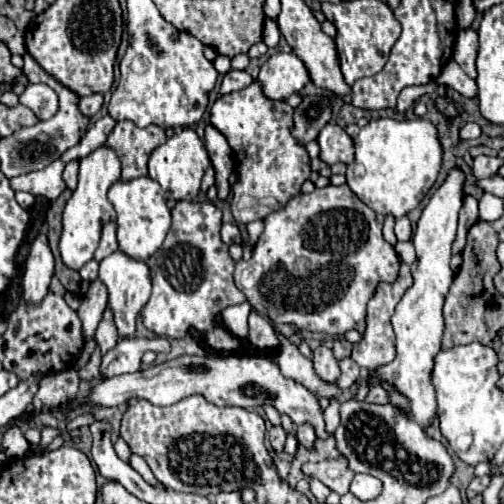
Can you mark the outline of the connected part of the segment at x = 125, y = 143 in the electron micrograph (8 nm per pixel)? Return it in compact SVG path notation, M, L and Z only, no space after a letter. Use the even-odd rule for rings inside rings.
M118 122L106 140L106 146L114 148L122 162L122 180L132 180L148 174L148 158L154 148L166 142L166 134L160 126L138 128L134 122Z

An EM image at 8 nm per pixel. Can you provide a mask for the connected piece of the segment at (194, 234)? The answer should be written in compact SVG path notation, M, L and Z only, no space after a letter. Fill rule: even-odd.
M178 202L172 208L172 228L164 244L150 256L150 262L148 262L150 276L152 276L152 296L140 310L140 318L148 330L156 332L158 336L180 340L194 328L202 332L206 342L216 350L240 348L240 340L236 340L220 324L220 312L224 308L246 302L246 296L236 288L232 280L234 260L228 254L228 246L220 240L220 226L222 226L222 212L212 202Z

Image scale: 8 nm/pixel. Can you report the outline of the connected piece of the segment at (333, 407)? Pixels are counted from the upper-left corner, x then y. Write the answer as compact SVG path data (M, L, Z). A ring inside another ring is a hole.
M330 400L330 406L324 410L326 416L326 428L330 428L330 434L336 430L338 426L338 402Z

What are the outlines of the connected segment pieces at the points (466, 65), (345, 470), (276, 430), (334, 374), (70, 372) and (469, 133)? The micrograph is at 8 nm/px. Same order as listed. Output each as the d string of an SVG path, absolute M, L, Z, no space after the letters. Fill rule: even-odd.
M470 28L460 30L454 44L454 60L470 78L476 78L476 54L478 54L478 34Z
M336 456L332 460L322 460L322 462L304 462L302 472L308 478L320 480L322 484L326 484L330 490L338 494L346 494L354 478L354 472L350 470L344 456Z
M272 426L270 428L270 444L276 452L284 450L284 440L286 440L286 432L282 426Z
M322 344L322 346L318 346L318 348L314 350L312 360L314 360L316 374L318 374L324 382L334 384L334 382L338 380L338 376L340 376L338 360L334 358L334 354L332 354L332 350L330 350L328 346L324 346L324 344Z
M74 368L46 374L40 380L34 398L40 398L46 408L50 408L50 404L66 404L66 400L74 400L74 396L78 396L78 382L80 378Z
M466 122L460 130L460 138L462 140L472 140L472 138L478 138L482 132L480 132L480 126L476 122Z

